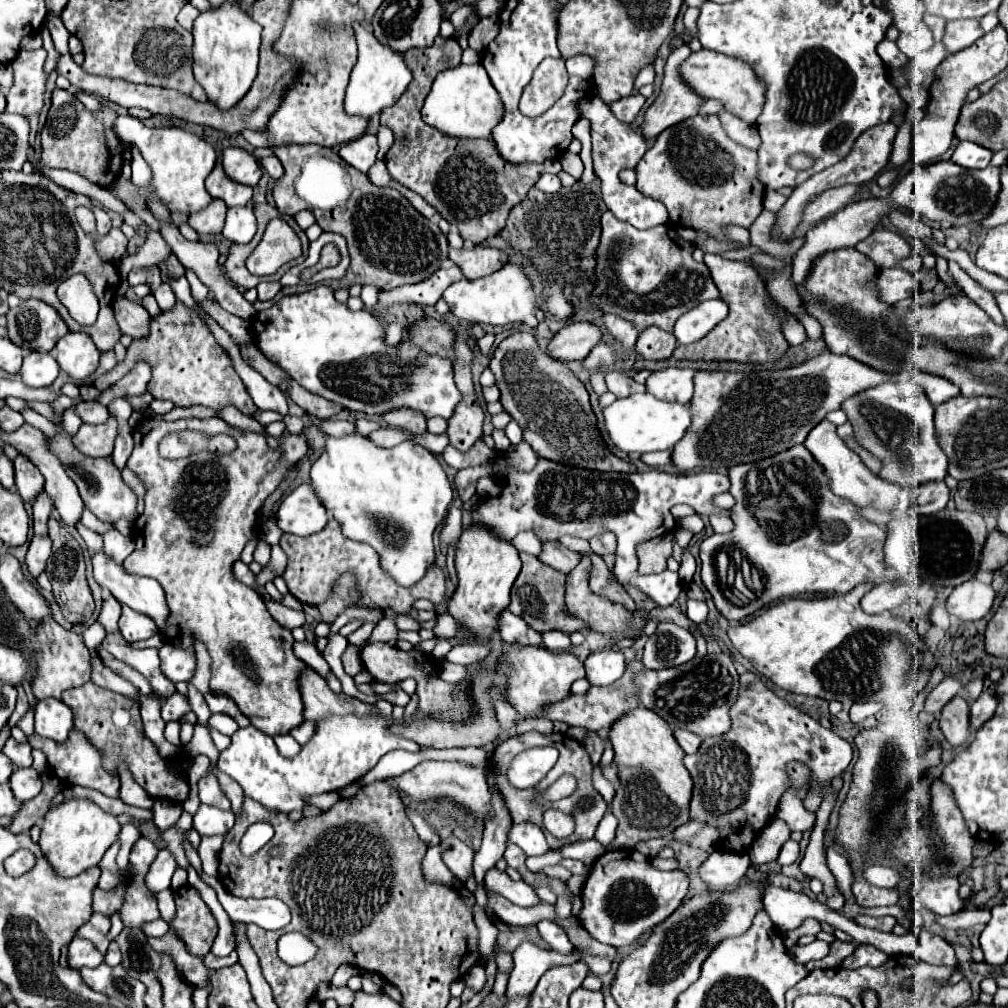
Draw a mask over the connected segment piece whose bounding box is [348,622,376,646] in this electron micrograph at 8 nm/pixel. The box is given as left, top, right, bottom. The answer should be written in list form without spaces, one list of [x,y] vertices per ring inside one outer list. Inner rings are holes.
[[[366,622],[366,624],[362,624],[356,632],[352,632],[352,634],[348,636],[348,642],[350,642],[350,644],[358,644],[358,646],[362,646],[362,644],[368,640],[368,636],[372,634],[374,628],[376,628],[374,622]]]

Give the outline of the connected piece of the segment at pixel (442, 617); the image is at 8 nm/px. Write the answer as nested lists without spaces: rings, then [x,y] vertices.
[[[438,614],[436,626],[434,626],[436,636],[456,636],[456,624],[450,614]]]

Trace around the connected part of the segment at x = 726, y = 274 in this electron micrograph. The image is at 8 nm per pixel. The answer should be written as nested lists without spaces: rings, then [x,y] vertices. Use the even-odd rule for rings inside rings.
[[[704,254],[704,264],[710,270],[710,276],[720,290],[720,300],[728,304],[728,316],[710,332],[704,336],[698,344],[690,346],[678,346],[672,354],[674,360],[708,360],[708,362],[742,362],[742,364],[764,364],[764,362],[776,362],[784,356],[784,336],[780,332],[782,318],[770,312],[770,294],[766,290],[764,280],[758,276],[758,270],[754,270],[746,262],[736,260],[724,260],[718,254]]]

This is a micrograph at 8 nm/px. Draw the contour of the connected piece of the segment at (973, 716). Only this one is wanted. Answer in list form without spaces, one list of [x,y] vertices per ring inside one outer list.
[[[982,692],[980,698],[976,698],[970,704],[970,728],[978,730],[986,720],[990,720],[996,712],[996,706],[998,706],[998,698],[988,692]]]

